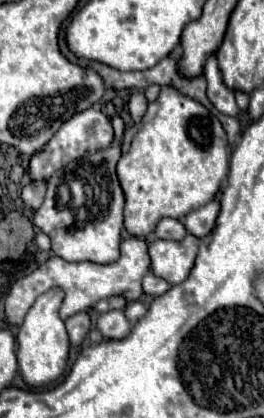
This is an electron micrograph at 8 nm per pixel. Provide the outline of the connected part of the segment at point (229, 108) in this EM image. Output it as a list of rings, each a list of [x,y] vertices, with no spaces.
[[[211,56],[205,64],[205,80],[207,80],[207,98],[209,102],[227,116],[237,116],[239,108],[235,104],[235,94],[223,84],[217,68],[217,58]]]

